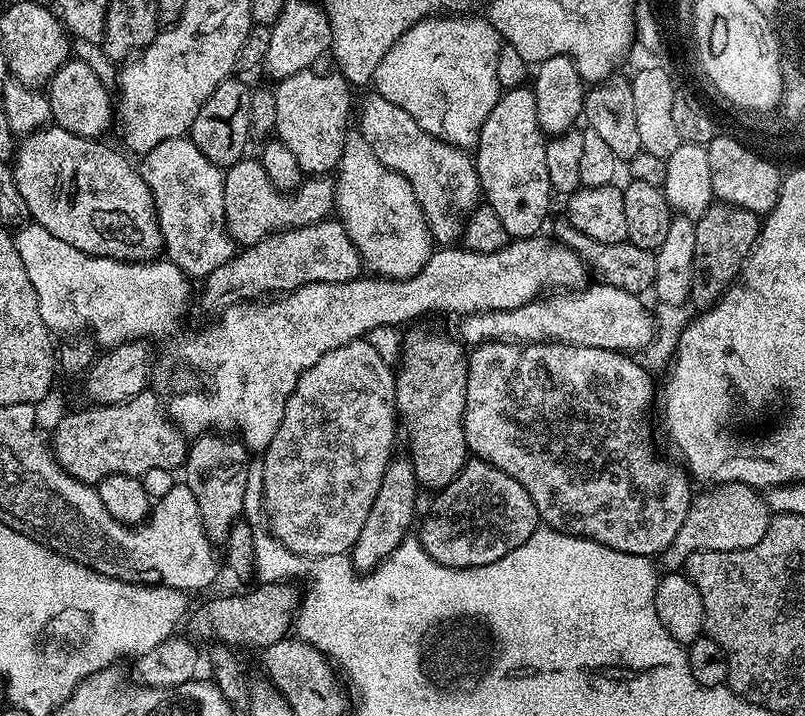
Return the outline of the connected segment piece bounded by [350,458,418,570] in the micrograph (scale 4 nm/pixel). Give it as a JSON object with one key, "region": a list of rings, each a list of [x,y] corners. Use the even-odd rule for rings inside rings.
{"region":[[[393,458],[388,461],[386,474],[382,474],[382,486],[378,486],[378,498],[374,498],[374,506],[370,506],[370,514],[366,514],[366,522],[358,534],[358,542],[354,542],[352,565],[357,570],[371,570],[391,554],[409,535],[408,527],[412,524],[412,515],[416,508],[412,503],[416,500],[416,475],[412,462],[407,458]]]}

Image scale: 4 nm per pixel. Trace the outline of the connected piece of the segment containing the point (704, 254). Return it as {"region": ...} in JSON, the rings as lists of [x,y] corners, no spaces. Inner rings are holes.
{"region":[[[713,202],[698,217],[694,230],[694,274],[692,275],[692,295],[690,297],[691,303],[697,304],[697,309],[711,308],[723,296],[724,291],[735,282],[745,260],[752,252],[752,247],[756,245],[756,239],[760,237],[761,227],[762,220],[757,213],[742,210],[733,204]]]}

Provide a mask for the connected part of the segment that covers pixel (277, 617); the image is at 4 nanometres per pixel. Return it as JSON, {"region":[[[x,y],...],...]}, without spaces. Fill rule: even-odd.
{"region":[[[288,582],[260,584],[245,596],[220,596],[217,600],[208,600],[197,612],[195,609],[191,613],[192,628],[200,636],[216,635],[217,641],[233,650],[241,650],[247,644],[257,650],[266,649],[293,631],[294,617],[298,611],[298,592],[292,587]]]}

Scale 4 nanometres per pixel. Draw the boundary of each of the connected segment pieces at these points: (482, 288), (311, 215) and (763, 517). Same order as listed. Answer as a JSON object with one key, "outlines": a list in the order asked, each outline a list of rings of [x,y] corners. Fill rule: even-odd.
{"outlines":[[[[543,235],[513,239],[502,250],[490,254],[470,252],[463,246],[440,246],[414,274],[405,280],[361,278],[350,282],[314,282],[293,292],[285,292],[267,302],[245,302],[225,307],[217,324],[180,344],[180,349],[164,364],[164,385],[158,388],[168,416],[185,437],[195,438],[208,433],[235,434],[252,454],[263,454],[270,446],[290,394],[298,386],[298,378],[322,354],[343,344],[364,338],[376,326],[404,326],[427,312],[497,312],[514,310],[529,304],[553,290],[579,290],[585,287],[586,265],[578,253],[555,239],[543,240]]],[[[259,159],[239,160],[224,172],[224,225],[237,245],[247,246],[263,240],[269,231],[264,212],[284,212],[284,228],[301,228],[327,220],[336,203],[336,186],[328,179],[327,175],[313,176],[293,192],[280,192],[271,184]]],[[[721,484],[713,487],[693,499],[690,510],[686,514],[686,522],[682,522],[682,530],[678,530],[678,538],[662,554],[665,569],[683,569],[686,558],[695,552],[733,552],[734,550],[746,550],[750,546],[758,546],[762,542],[762,534],[766,534],[770,509],[763,495],[757,489],[750,488],[745,484]]]]}

